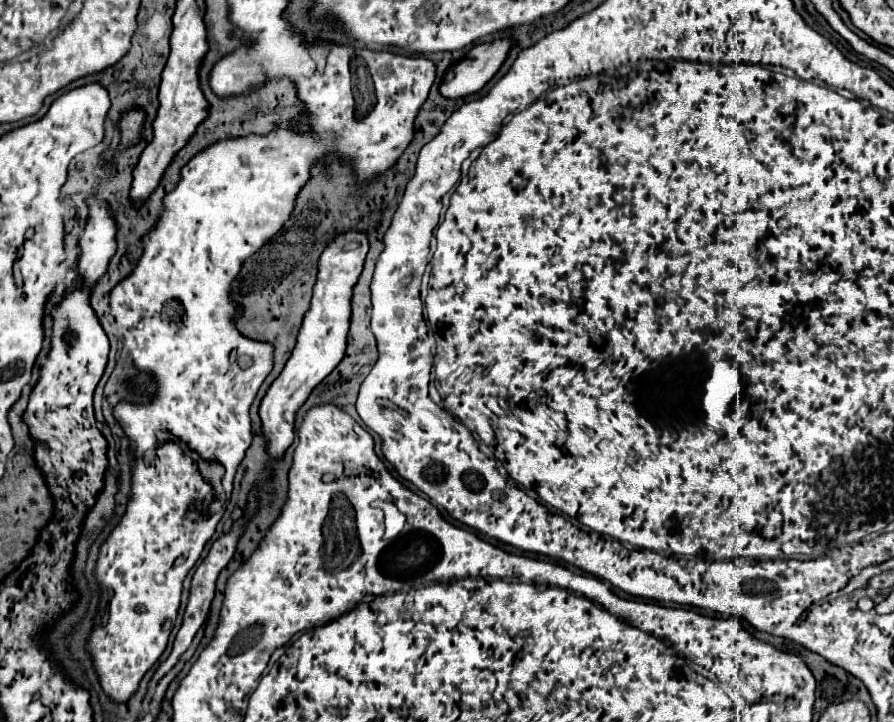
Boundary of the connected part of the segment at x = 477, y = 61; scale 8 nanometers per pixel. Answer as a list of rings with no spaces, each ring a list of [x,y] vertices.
[[[495,40],[471,48],[469,54],[457,64],[453,80],[441,84],[441,96],[445,94],[445,98],[463,98],[479,92],[495,76],[495,72],[507,58],[509,48],[509,40]]]

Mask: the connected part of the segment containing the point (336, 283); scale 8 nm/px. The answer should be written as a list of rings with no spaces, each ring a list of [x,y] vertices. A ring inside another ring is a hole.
[[[361,232],[341,234],[337,242],[331,242],[325,248],[325,254],[319,258],[319,274],[317,286],[313,290],[313,306],[309,314],[305,314],[305,322],[301,326],[301,334],[297,338],[297,346],[275,378],[275,382],[265,392],[259,416],[263,422],[263,436],[265,436],[265,452],[281,460],[285,450],[291,446],[295,438],[295,414],[305,404],[311,390],[327,376],[331,370],[341,362],[347,344],[347,330],[349,330],[349,316],[351,316],[351,290],[363,270],[363,260],[367,256],[369,242],[367,236]]]

